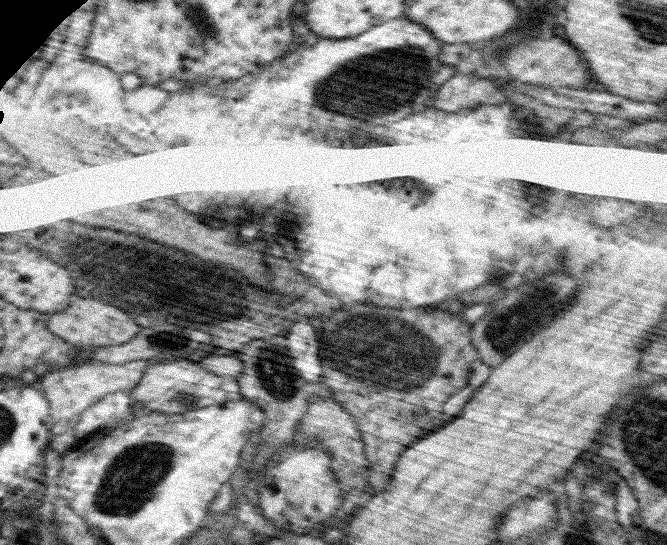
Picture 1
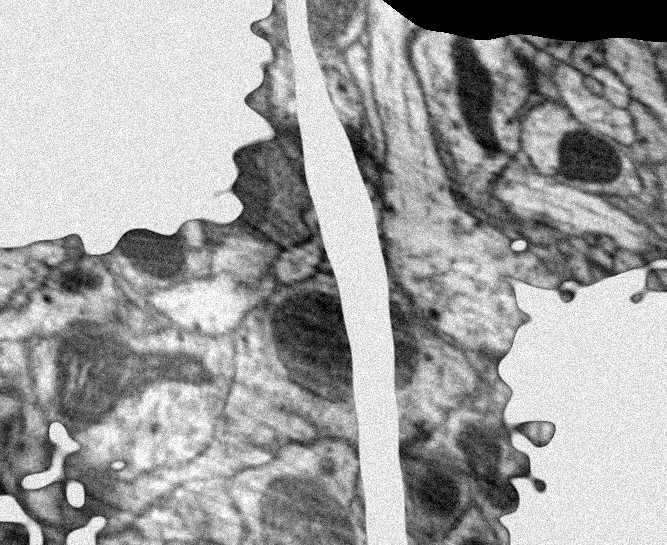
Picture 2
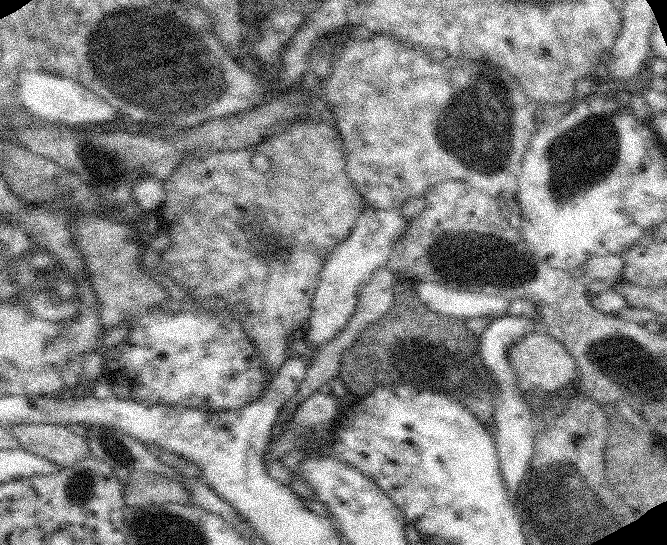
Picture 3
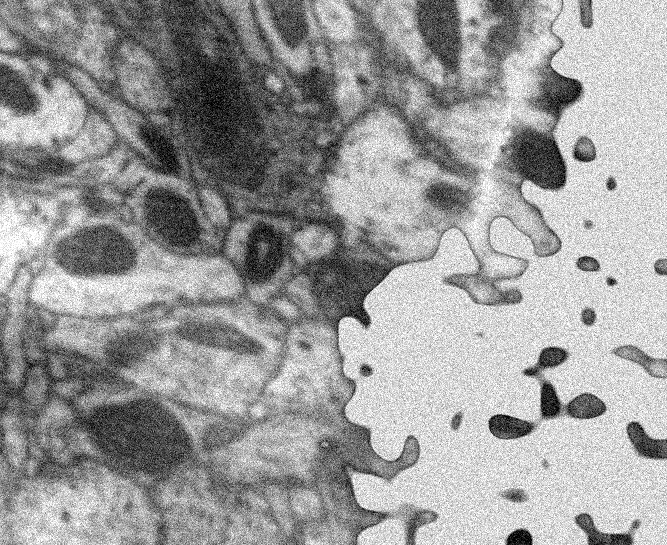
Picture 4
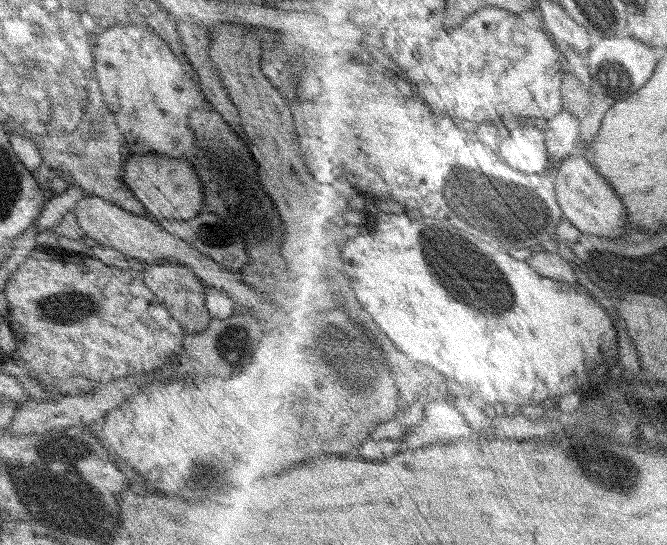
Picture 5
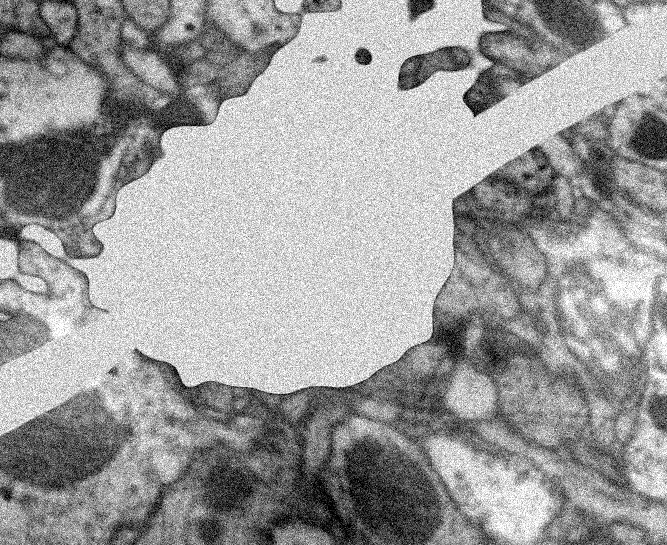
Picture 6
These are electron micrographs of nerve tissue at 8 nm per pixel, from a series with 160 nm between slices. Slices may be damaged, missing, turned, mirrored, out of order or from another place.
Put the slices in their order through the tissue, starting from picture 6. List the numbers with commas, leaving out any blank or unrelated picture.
6, 3, 2, 4, 1, 5

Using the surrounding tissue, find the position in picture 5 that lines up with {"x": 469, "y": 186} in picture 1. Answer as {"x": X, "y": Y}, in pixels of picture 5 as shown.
{"x": 537, "y": 317}

